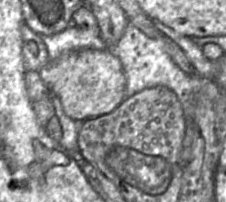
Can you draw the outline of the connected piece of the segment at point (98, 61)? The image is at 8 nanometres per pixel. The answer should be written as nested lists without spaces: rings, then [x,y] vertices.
[[[79,49],[50,60],[39,74],[50,92],[56,95],[65,113],[74,120],[85,121],[111,113],[125,100],[127,78],[119,58],[109,50]]]

